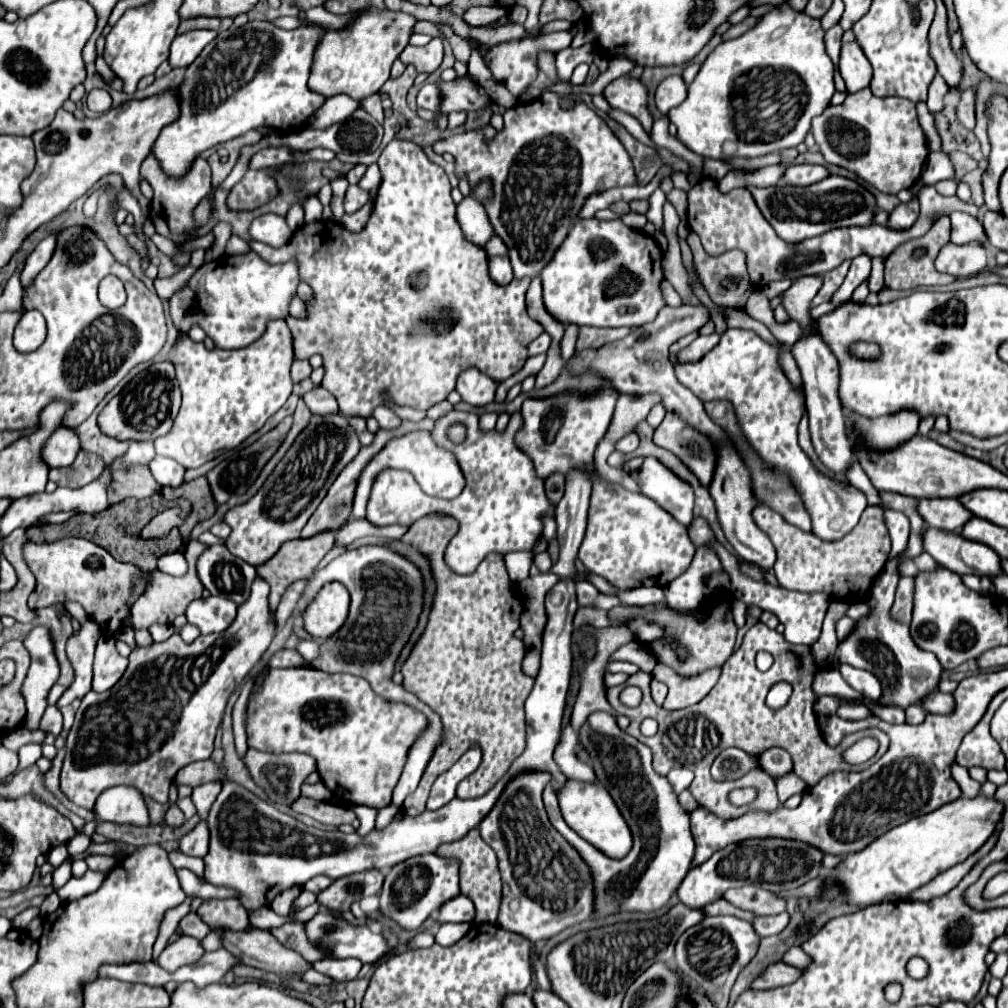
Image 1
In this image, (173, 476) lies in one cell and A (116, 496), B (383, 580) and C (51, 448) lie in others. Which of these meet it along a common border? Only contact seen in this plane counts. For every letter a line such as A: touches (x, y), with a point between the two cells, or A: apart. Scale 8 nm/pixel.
A: touches (154, 477)
B: apart
C: apart

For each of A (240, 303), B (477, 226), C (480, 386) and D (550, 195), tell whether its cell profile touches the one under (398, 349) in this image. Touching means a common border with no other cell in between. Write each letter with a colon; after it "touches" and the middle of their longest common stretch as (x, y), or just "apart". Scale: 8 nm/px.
A: touches (296, 271)
B: touches (462, 230)
C: touches (479, 369)
D: touches (522, 277)

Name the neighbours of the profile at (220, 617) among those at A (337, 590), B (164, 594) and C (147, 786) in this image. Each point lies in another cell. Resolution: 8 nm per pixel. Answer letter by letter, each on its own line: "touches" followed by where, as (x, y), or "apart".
A: apart
B: touches (189, 603)
C: touches (224, 629)

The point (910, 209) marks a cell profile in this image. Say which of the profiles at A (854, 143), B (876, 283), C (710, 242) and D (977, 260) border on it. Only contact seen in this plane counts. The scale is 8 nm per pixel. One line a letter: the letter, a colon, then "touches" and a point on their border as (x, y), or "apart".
A: touches (915, 183)
B: apart
C: touches (918, 215)
D: apart

